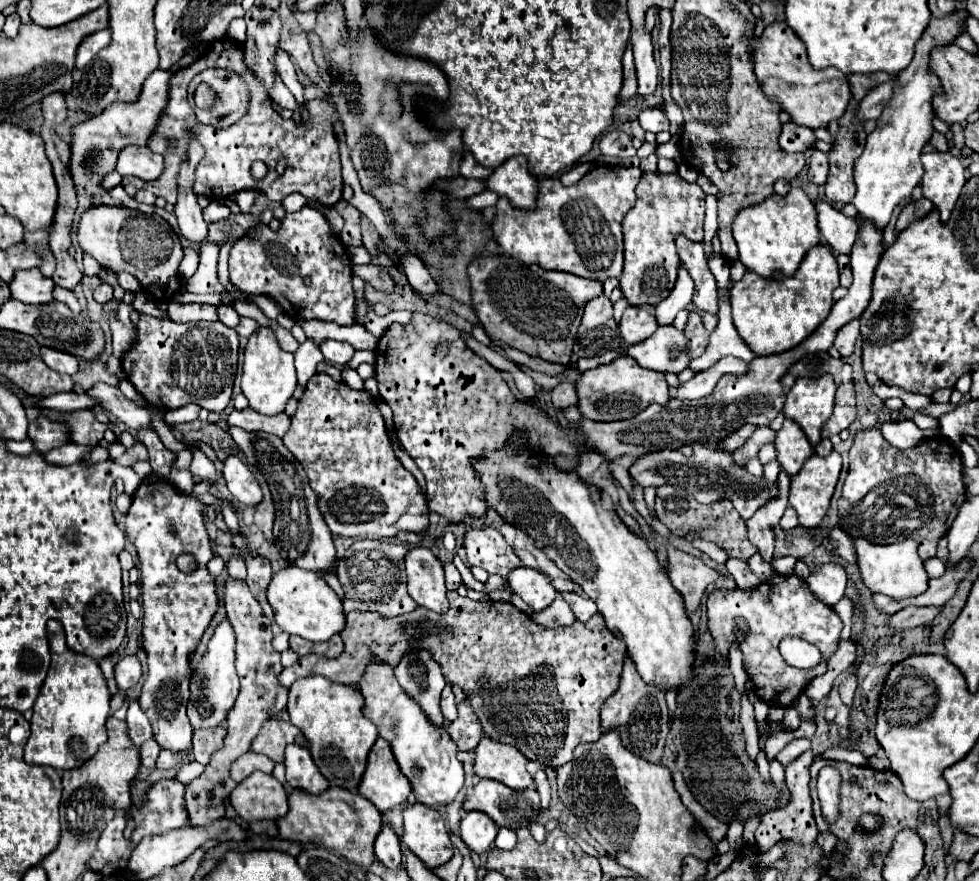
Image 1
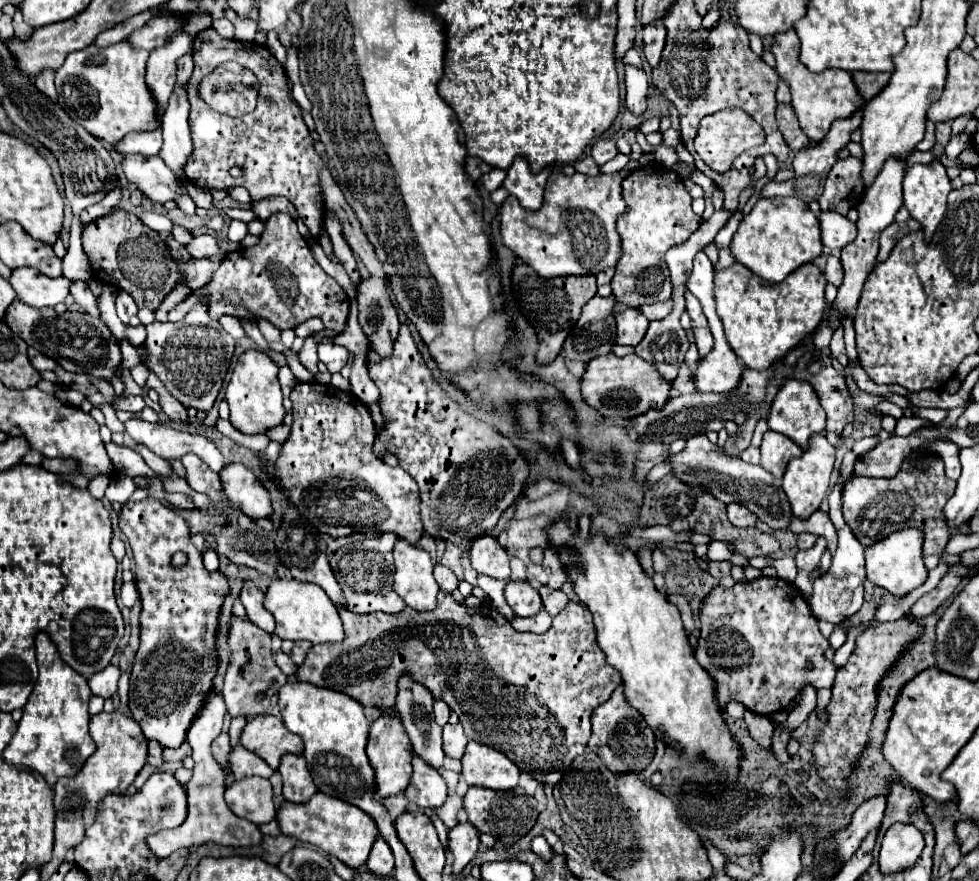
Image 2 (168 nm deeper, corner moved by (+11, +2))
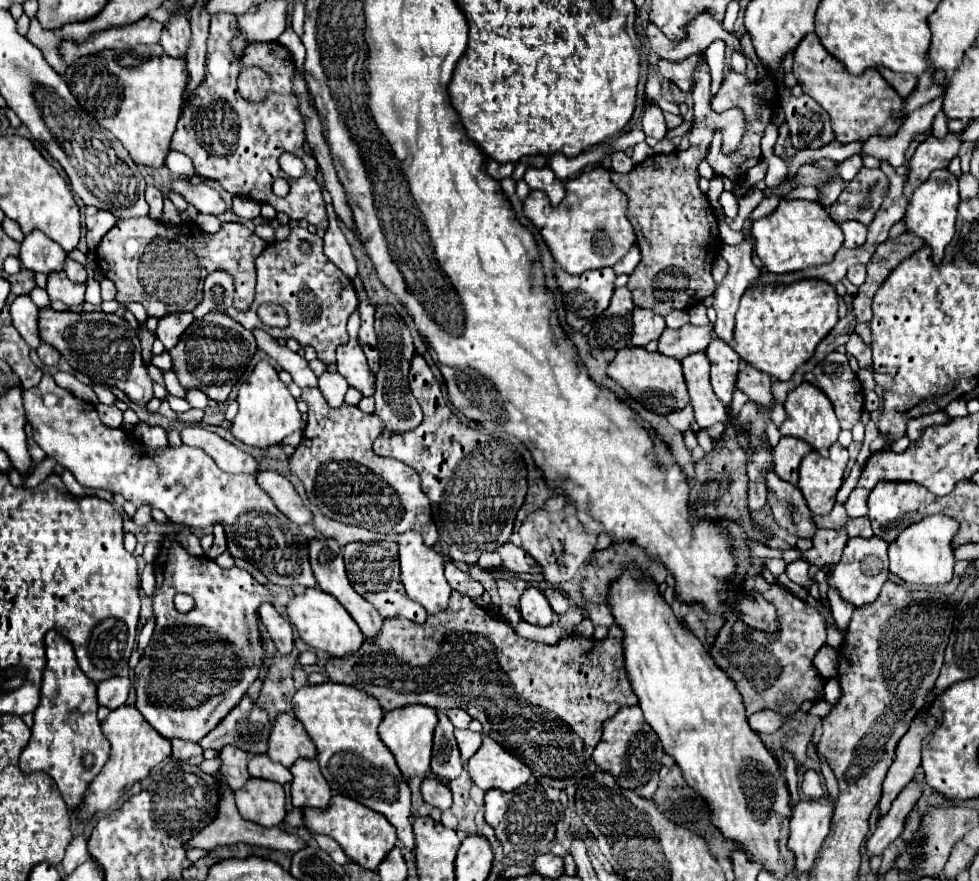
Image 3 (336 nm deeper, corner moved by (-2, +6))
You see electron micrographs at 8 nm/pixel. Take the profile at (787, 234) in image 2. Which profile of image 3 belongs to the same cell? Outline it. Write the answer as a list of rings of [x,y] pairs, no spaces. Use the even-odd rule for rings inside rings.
[[[803,199],[781,201],[769,217],[753,223],[751,233],[755,237],[755,253],[771,273],[791,273],[831,263],[835,253],[843,247],[841,227],[831,221],[821,205]]]

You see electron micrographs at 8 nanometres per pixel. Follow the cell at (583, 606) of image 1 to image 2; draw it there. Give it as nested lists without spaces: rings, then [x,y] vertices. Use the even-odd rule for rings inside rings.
[[[542,585],[540,589],[540,597],[544,601],[544,609],[550,613],[550,615],[558,615],[566,605],[568,605],[568,597],[562,593],[562,591],[556,591],[556,589],[550,589],[546,585]]]

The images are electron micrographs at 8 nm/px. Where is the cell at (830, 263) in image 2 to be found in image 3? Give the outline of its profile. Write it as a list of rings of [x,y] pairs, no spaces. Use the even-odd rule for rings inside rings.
[[[853,265],[853,267],[847,271],[847,279],[849,279],[855,287],[861,287],[861,285],[865,283],[865,277],[867,277],[865,265]]]

